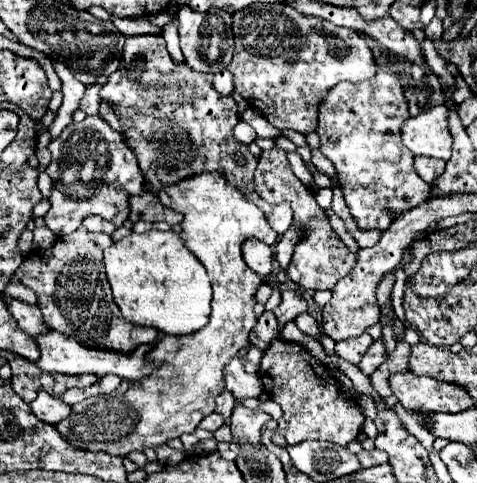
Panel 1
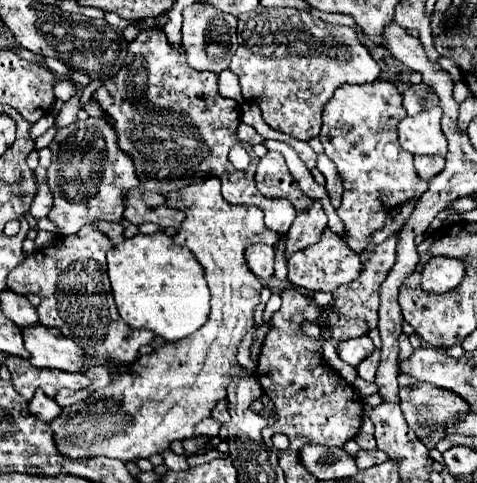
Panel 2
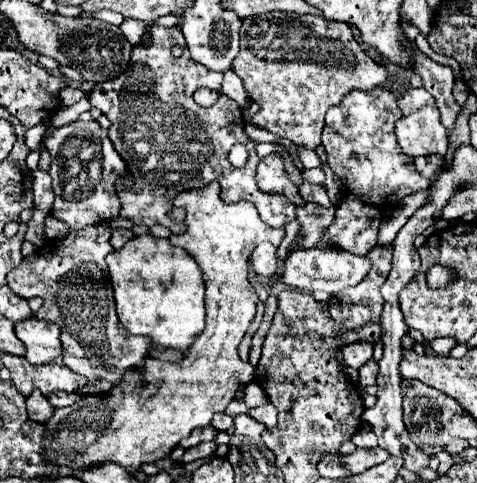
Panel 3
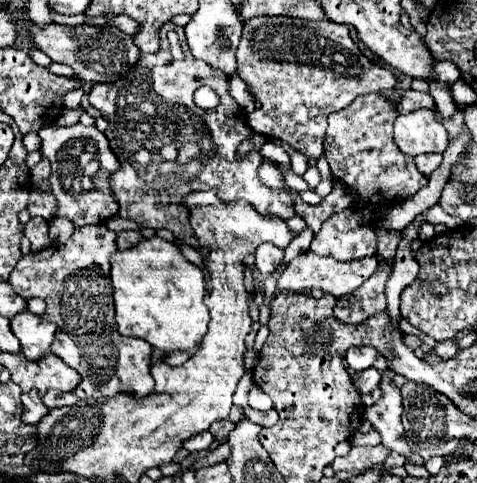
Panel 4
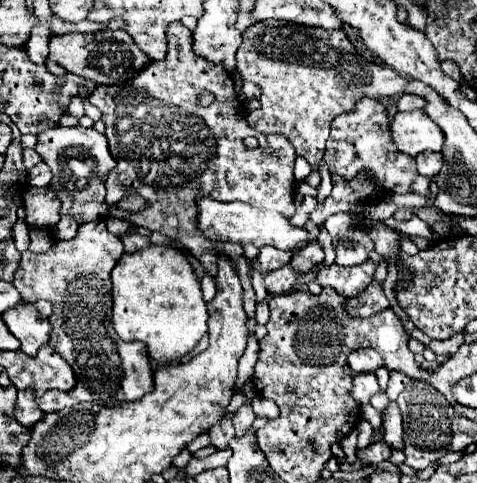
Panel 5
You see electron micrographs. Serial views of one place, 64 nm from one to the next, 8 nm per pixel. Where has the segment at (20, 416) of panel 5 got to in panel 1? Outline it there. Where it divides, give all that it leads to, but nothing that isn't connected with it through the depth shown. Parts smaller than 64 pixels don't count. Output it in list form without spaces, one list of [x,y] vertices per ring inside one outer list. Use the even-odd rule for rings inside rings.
[[[40,390],[38,398],[34,402],[30,402],[30,408],[32,408],[34,416],[46,424],[56,424],[62,418],[70,416],[70,406],[66,406],[60,398],[54,398],[44,390]]]

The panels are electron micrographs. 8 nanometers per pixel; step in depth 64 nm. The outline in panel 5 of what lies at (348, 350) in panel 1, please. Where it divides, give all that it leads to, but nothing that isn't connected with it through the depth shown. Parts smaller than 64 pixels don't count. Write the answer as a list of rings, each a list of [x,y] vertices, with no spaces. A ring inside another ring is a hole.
[[[356,350],[348,356],[348,366],[354,372],[374,372],[384,366],[384,360],[376,350]]]

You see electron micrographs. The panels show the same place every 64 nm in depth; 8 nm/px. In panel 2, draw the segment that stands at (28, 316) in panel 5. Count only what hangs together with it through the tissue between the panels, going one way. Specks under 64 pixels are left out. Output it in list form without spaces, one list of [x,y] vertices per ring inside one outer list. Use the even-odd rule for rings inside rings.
[[[36,324],[32,328],[22,328],[26,350],[30,352],[30,362],[36,368],[56,368],[64,372],[84,372],[94,362],[86,358],[82,348],[72,340],[64,338],[56,328]]]

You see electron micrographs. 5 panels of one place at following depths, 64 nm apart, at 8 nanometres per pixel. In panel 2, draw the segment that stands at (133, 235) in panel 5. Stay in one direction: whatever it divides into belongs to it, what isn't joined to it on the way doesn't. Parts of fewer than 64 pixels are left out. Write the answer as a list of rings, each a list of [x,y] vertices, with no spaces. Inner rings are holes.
[[[96,222],[96,226],[100,226],[100,230],[110,236],[110,240],[112,240],[114,246],[120,244],[120,242],[124,242],[124,228],[120,224],[116,224],[116,222],[114,224],[112,222]]]

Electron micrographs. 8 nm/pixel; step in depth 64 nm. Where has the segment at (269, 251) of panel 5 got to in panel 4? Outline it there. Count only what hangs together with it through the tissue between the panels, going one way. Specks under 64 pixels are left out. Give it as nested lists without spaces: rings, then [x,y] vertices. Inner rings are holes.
[[[262,244],[256,248],[256,268],[262,274],[272,274],[284,260],[284,250],[272,246],[272,244]]]

